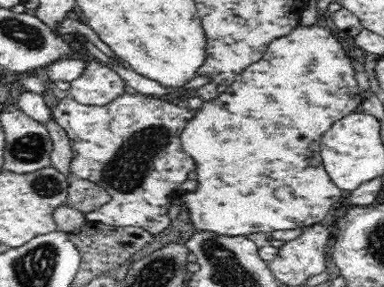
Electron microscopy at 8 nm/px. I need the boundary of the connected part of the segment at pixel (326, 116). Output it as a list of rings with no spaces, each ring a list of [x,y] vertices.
[[[321,21],[311,26],[296,26],[289,34],[279,37],[268,44],[265,55],[260,61],[249,65],[236,76],[234,83],[219,93],[212,101],[203,101],[197,112],[186,122],[182,133],[179,133],[183,150],[195,161],[196,180],[198,189],[194,193],[183,193],[182,202],[190,211],[190,218],[196,230],[210,230],[230,236],[247,236],[259,233],[262,237],[271,237],[281,229],[298,229],[318,223],[330,213],[330,209],[342,199],[340,190],[329,177],[322,161],[318,141],[326,133],[326,129],[346,114],[356,112],[362,103],[363,91],[358,86],[356,73],[352,66],[352,58],[340,46],[338,38]]]

